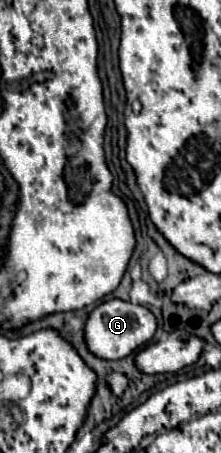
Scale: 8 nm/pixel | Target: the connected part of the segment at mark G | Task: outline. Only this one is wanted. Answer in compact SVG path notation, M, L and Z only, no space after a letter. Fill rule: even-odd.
M111 299L97 305L85 321L85 343L87 349L101 359L123 359L135 349L143 347L155 333L157 319L143 305L133 305L123 299Z

